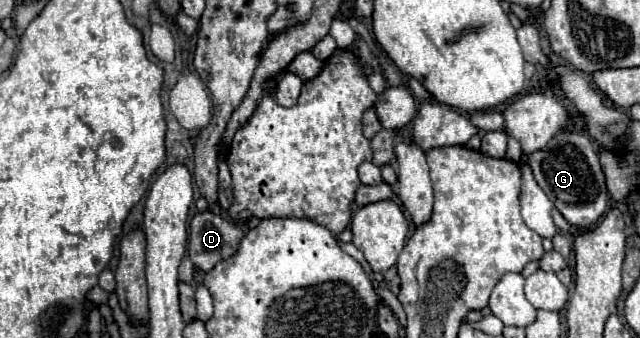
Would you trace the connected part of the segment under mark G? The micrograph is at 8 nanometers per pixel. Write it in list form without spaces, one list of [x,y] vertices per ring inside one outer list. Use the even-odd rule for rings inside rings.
[[[559,133],[557,137],[553,137],[553,141],[549,141],[549,145],[545,145],[545,149],[533,153],[529,165],[543,193],[553,201],[553,205],[571,225],[579,229],[589,229],[601,221],[601,217],[607,211],[609,195],[605,187],[605,175],[599,165],[597,147],[593,145],[587,133]]]

